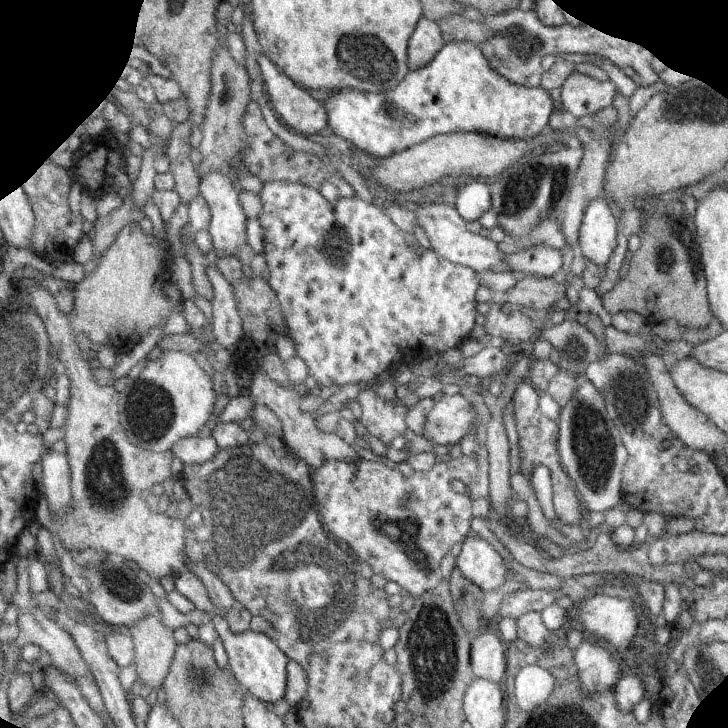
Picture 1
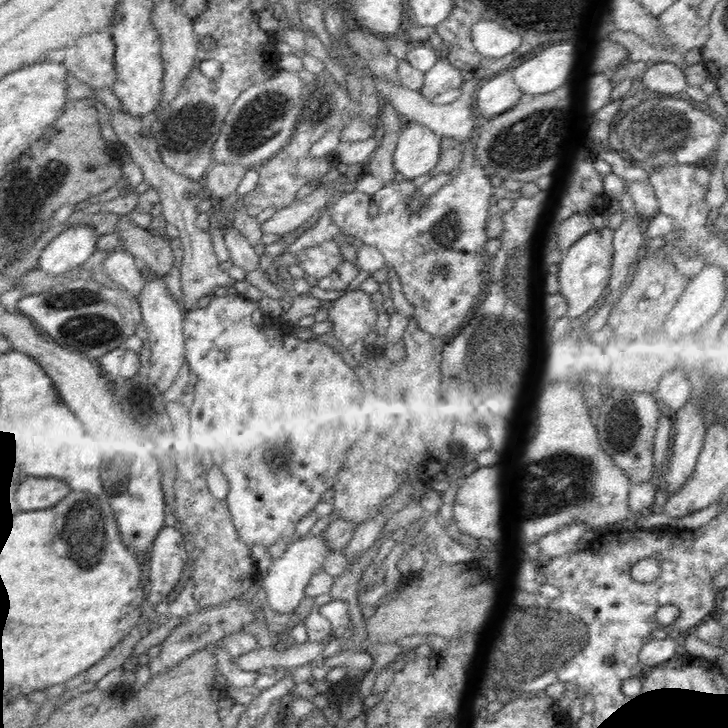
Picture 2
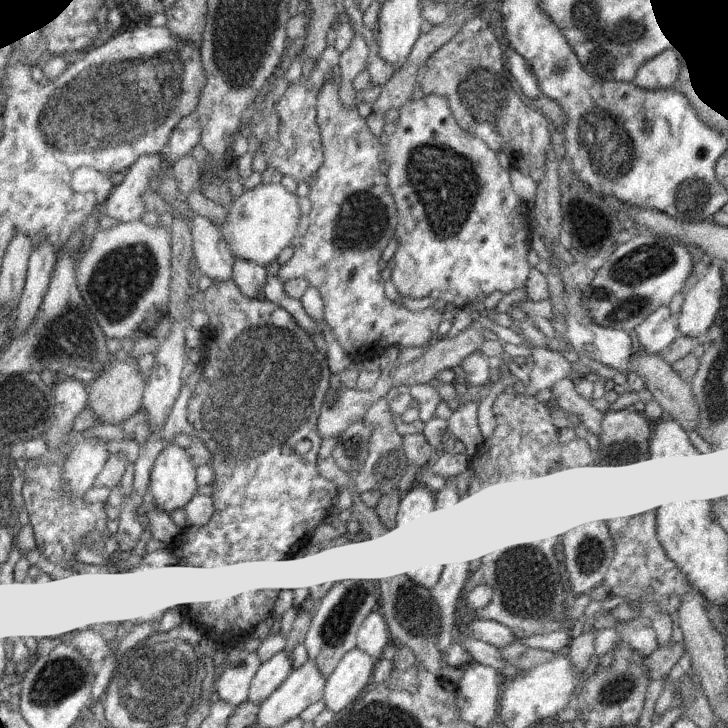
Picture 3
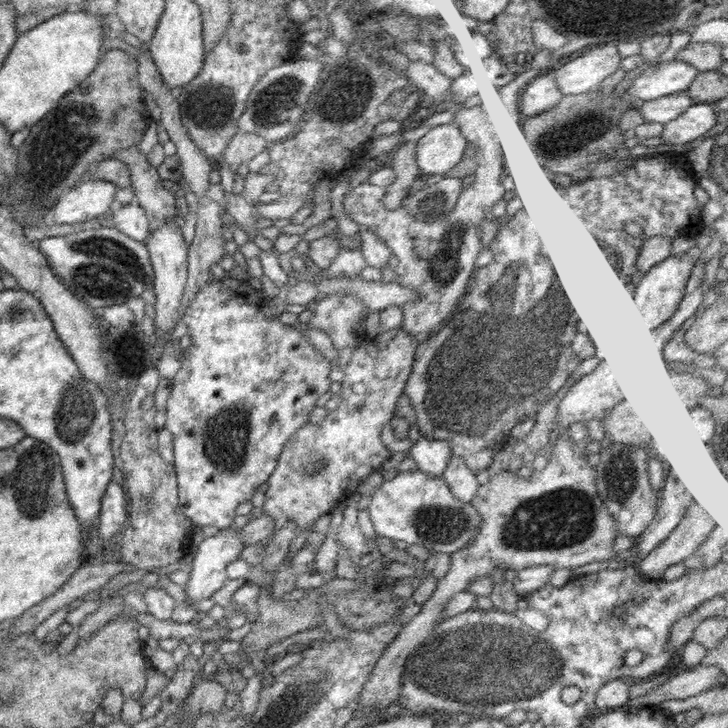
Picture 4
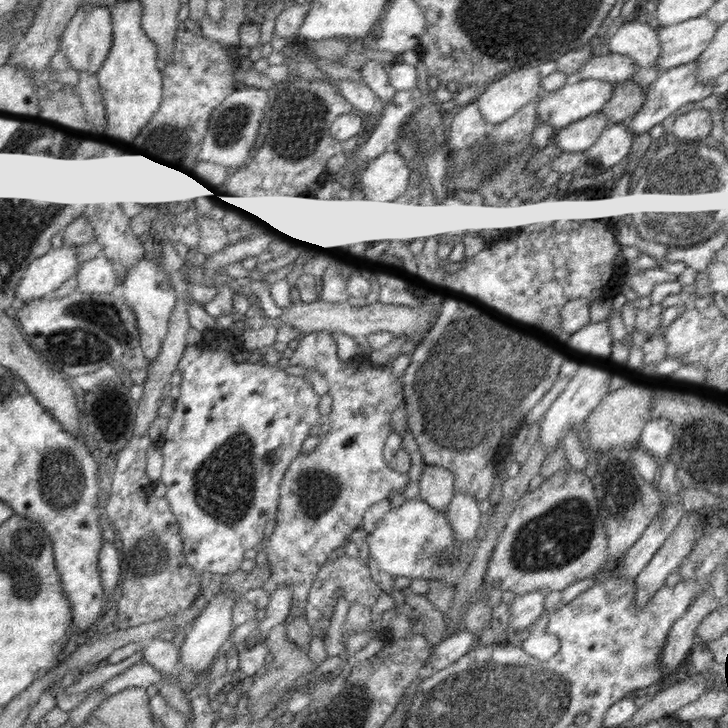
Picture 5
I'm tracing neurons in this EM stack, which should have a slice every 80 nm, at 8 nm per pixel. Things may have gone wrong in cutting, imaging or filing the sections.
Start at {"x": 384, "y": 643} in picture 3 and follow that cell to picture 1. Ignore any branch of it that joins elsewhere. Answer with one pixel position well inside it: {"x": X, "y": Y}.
{"x": 488, "y": 660}

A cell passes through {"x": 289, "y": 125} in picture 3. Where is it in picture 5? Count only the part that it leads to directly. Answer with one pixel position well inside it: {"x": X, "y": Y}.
{"x": 352, "y": 576}

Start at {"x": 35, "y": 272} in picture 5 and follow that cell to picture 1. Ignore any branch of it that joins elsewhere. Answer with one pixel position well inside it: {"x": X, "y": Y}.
{"x": 597, "y": 240}

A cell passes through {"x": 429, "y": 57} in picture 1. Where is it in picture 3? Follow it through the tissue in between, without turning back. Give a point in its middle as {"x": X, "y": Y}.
{"x": 659, "y": 71}

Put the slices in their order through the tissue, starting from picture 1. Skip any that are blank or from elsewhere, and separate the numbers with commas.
1, 2, 4, 5, 3

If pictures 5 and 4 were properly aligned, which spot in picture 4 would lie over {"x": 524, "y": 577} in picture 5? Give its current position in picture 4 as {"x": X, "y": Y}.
{"x": 521, "y": 552}

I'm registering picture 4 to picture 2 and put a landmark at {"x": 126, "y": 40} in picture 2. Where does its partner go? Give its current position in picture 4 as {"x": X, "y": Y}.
{"x": 174, "y": 4}

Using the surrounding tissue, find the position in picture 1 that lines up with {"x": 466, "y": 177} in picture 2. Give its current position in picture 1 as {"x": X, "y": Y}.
{"x": 435, "y": 582}

